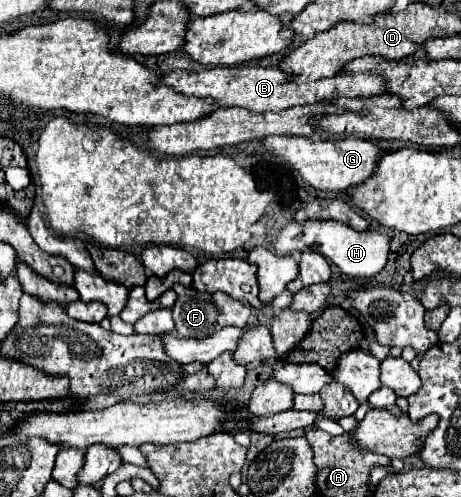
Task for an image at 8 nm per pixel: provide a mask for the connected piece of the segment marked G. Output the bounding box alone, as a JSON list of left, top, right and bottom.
[261,136,383,192]

